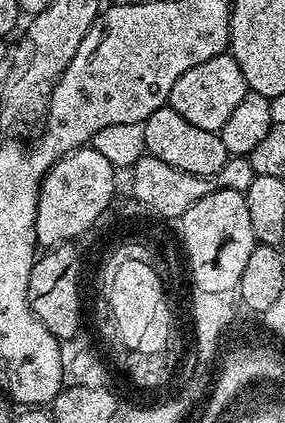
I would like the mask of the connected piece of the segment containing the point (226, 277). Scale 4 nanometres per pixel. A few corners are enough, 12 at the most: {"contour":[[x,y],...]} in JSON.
{"contour":[[244,193],[181,217],[192,285],[234,293],[257,243]]}

